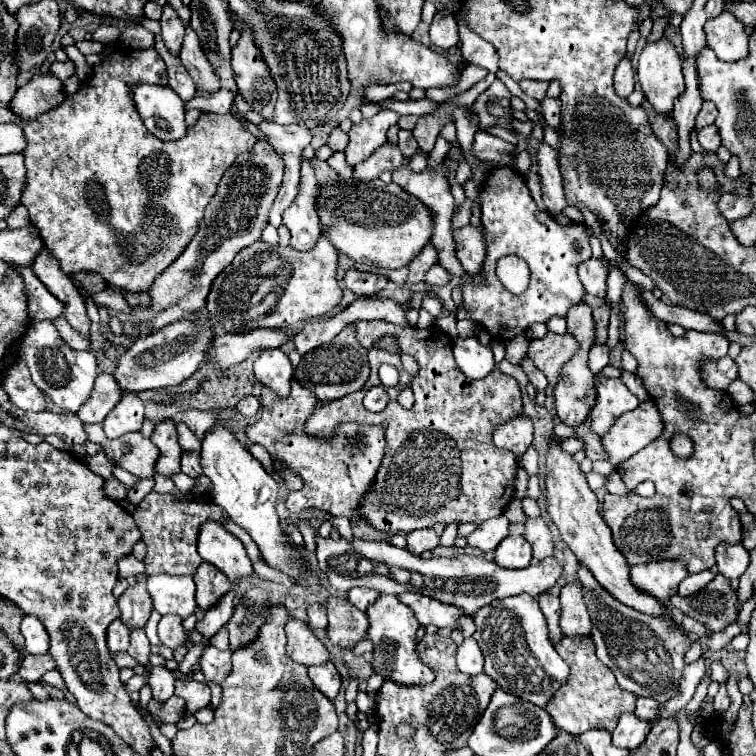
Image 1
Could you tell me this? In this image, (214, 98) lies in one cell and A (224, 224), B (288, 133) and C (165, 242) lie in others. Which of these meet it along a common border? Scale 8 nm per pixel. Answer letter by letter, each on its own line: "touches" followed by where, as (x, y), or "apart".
A: apart
B: apart
C: touches (215, 113)

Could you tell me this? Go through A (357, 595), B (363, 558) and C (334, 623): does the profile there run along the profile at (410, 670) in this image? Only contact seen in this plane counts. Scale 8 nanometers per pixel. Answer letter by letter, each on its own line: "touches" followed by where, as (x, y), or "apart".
A: touches (374, 601)
B: touches (388, 593)
C: touches (369, 623)

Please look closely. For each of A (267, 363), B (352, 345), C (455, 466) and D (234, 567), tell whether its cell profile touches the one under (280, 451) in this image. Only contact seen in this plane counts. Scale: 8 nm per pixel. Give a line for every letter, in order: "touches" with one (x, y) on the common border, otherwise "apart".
A: touches (277, 394)
B: touches (307, 389)
C: touches (335, 437)
D: apart

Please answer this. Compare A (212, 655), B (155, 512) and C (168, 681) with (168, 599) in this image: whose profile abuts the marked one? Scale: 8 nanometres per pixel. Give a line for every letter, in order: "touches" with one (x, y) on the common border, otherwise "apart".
A: apart
B: touches (170, 574)
C: apart

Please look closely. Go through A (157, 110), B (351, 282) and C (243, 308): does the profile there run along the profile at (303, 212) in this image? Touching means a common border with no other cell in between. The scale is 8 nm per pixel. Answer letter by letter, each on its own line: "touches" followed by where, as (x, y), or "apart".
A: apart
B: apart
C: touches (307, 249)

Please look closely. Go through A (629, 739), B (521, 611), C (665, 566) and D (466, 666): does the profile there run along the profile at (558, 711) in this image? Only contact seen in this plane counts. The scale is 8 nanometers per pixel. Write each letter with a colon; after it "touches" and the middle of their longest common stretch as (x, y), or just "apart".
A: touches (618, 719)
B: touches (565, 680)
C: apart
D: apart

